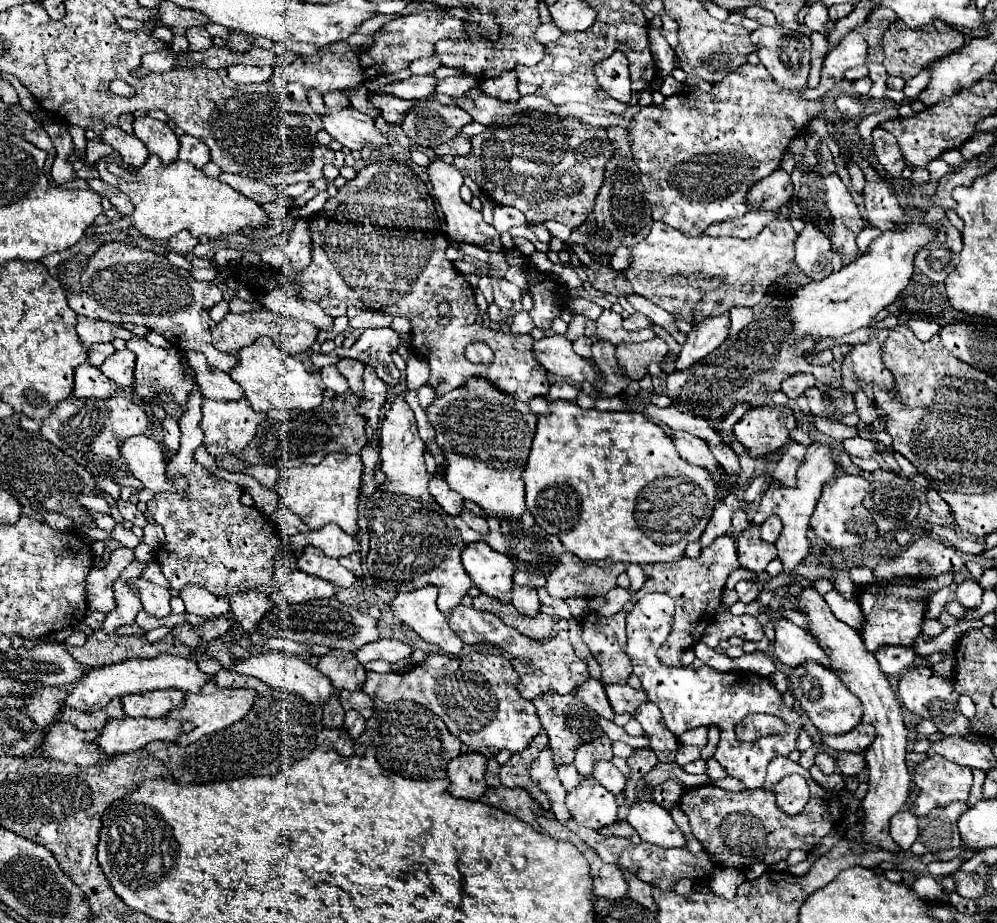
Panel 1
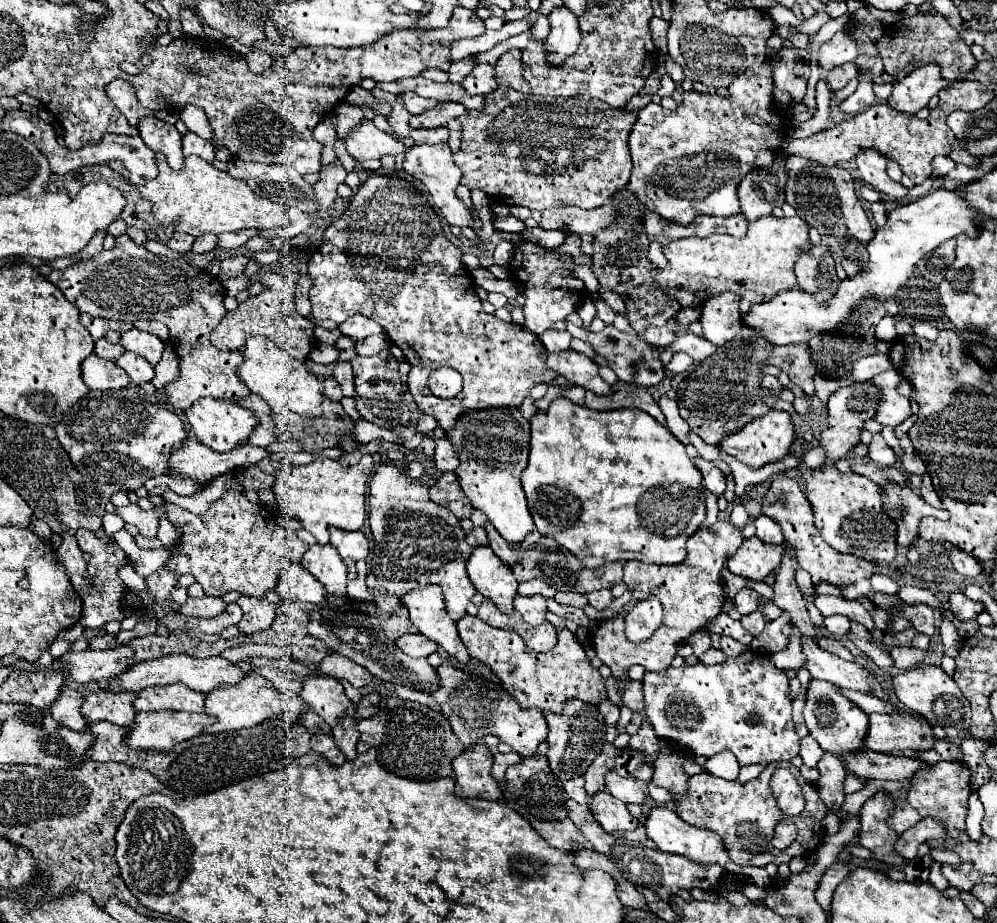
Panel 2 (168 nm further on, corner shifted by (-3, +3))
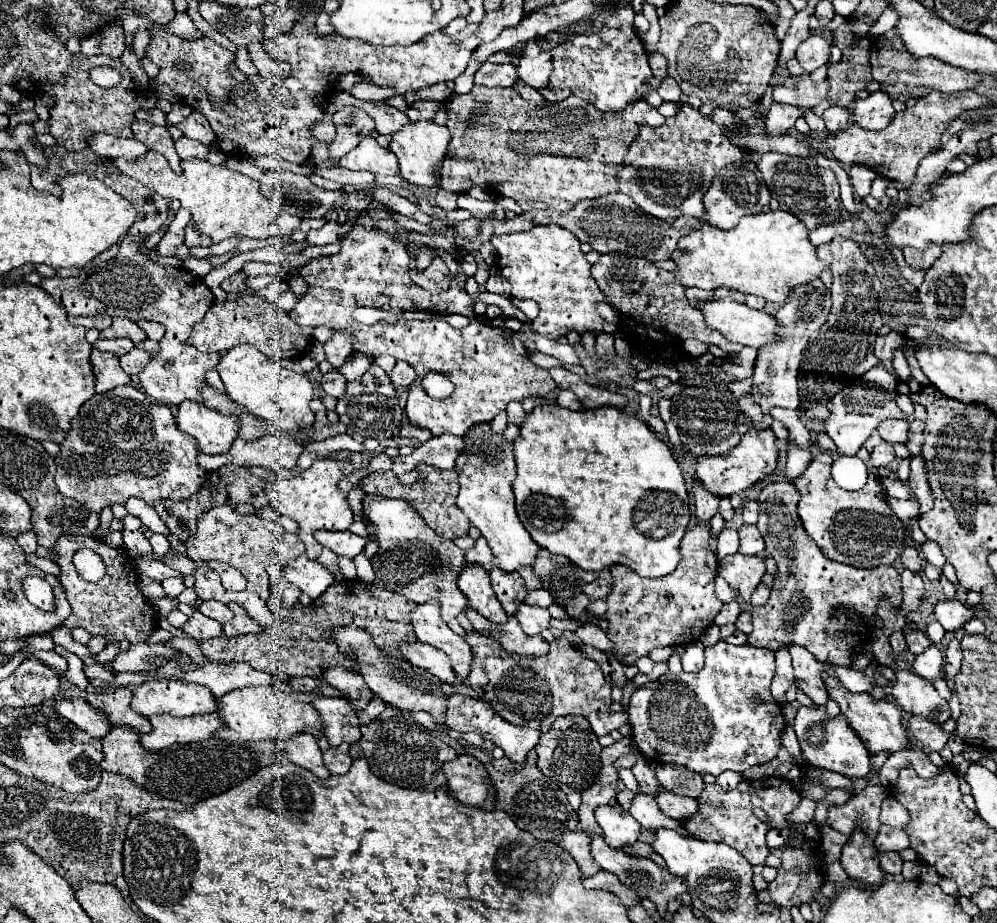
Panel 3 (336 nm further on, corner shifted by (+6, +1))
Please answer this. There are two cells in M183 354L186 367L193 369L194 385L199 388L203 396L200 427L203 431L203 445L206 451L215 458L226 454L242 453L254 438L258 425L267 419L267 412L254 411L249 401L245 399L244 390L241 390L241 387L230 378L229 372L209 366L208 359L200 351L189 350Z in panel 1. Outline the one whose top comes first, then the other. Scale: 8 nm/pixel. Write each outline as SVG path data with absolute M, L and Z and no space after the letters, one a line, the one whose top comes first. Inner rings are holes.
M189 350L183 352L186 367L193 369L194 385L199 388L203 398L233 401L244 396L244 390L230 378L229 372L211 367L208 359L200 351Z
M245 397L233 401L203 398L201 411L200 427L203 431L203 445L208 454L215 458L226 456L226 454L242 453L246 445L254 438L258 425L267 419L267 412L254 411Z

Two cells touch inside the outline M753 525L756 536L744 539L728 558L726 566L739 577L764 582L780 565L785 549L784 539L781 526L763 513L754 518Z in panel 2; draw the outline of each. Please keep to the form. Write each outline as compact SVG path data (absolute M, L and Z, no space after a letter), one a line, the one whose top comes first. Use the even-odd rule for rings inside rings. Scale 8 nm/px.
M762 513L754 518L753 525L756 528L756 538L764 544L784 545L781 526L775 523L775 519Z
M752 536L743 540L738 550L728 558L726 566L739 577L764 582L767 576L778 569L784 549L784 545L764 544Z

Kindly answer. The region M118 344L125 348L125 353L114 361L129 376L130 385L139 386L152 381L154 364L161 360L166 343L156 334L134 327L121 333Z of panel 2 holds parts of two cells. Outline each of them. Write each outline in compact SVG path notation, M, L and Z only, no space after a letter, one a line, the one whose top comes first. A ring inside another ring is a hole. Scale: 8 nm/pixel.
M137 327L122 332L118 344L121 344L125 351L135 352L139 356L143 356L143 359L148 360L151 365L157 364L161 360L166 345L156 334L139 330Z
M125 351L114 361L129 376L130 385L143 385L145 382L152 381L155 376L154 365L135 352Z

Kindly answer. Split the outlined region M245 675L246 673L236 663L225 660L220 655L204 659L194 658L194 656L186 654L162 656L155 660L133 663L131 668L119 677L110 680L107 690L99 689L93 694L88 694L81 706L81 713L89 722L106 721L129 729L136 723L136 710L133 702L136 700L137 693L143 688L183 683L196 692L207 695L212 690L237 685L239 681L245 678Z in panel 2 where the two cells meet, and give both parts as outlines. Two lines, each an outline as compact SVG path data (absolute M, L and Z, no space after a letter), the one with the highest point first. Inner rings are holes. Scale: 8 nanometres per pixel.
M172 654L156 658L155 660L133 663L131 668L123 672L119 677L110 680L107 690L112 692L130 691L139 693L143 688L150 686L183 683L187 687L196 690L196 692L202 692L207 695L212 690L237 685L239 681L245 678L245 675L246 673L236 663L225 660L220 655L202 659L186 654Z
M97 690L84 698L81 713L89 722L106 721L117 726L131 728L136 723L133 702L137 693Z

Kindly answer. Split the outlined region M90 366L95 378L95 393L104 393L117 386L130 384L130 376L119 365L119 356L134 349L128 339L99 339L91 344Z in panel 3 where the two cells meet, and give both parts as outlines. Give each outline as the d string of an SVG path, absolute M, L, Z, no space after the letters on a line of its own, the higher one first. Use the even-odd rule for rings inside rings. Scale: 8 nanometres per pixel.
M99 339L91 344L93 349L99 350L100 352L110 352L111 354L115 354L115 356L123 356L130 352L130 350L134 349L135 345L133 342L128 339Z
M92 349L89 358L95 378L95 393L104 393L117 386L130 384L130 376L119 365L119 357L110 352Z

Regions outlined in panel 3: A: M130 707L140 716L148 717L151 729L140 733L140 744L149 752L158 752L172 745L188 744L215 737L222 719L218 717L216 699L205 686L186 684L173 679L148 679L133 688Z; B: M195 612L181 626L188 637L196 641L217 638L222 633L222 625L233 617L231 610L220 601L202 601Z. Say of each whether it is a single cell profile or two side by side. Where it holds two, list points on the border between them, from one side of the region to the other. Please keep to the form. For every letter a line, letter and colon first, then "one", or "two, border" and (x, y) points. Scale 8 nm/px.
A: two, border (216, 712), (189, 716), (175, 716), (163, 713), (148, 717)
B: two, border (198, 609), (210, 617), (221, 625)

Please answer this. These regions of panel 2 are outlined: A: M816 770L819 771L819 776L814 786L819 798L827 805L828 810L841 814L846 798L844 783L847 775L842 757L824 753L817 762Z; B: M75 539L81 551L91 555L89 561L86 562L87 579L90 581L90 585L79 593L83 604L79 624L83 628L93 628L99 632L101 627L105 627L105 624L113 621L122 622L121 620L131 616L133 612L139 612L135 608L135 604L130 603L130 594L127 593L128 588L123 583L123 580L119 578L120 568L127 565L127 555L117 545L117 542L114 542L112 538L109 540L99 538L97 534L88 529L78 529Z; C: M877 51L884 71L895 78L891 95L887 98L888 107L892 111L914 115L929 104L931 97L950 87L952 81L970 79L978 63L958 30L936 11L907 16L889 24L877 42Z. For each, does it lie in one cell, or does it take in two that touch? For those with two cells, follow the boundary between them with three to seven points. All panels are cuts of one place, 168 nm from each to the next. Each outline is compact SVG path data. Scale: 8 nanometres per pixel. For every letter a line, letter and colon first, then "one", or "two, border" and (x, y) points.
A: one
B: one
C: two, border (894, 81), (927, 63), (934, 63), (939, 68), (939, 73), (951, 81)

